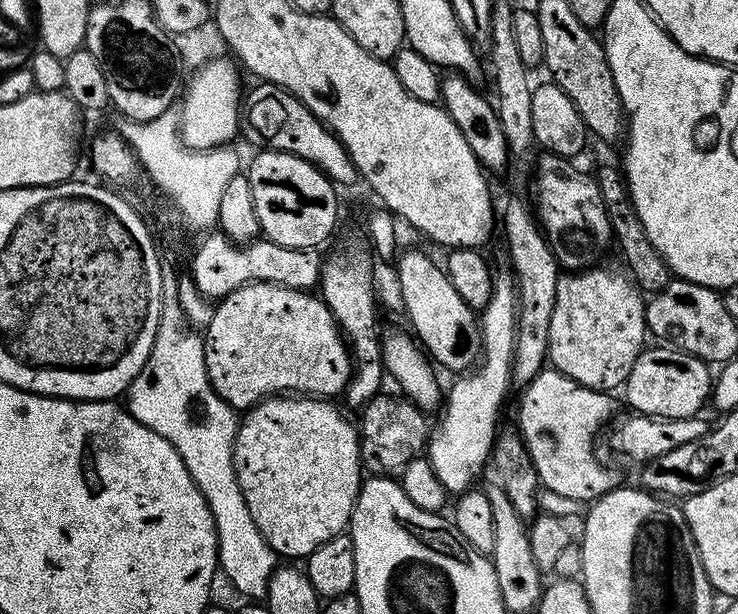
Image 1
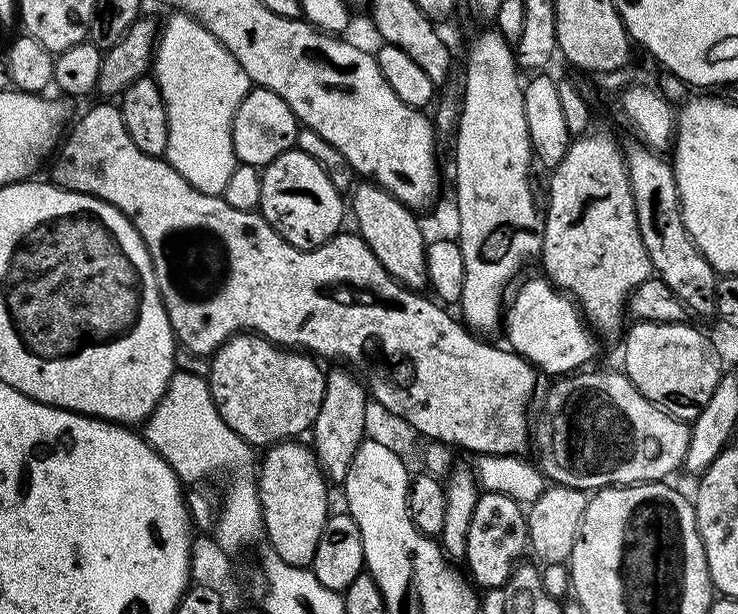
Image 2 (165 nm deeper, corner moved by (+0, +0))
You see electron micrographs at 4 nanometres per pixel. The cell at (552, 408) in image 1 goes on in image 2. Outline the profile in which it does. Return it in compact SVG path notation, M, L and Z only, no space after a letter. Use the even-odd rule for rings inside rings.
M100 102L104 104L96 104L92 109L89 110L88 113L85 114L84 117L81 118L80 121L77 122L76 125L72 128L72 133L67 136L66 139L59 145L58 151L55 153L54 159L56 161L52 164L52 176L50 176L51 183L62 187L69 188L72 192L84 192L88 196L96 196L100 200L105 200L108 204L112 204L117 210L120 211L123 216L130 221L130 223L138 230L138 234L142 238L142 242L146 246L146 250L150 254L150 258L152 259L152 265L154 266L154 274L156 275L156 281L158 282L158 290L160 291L160 297L162 298L162 302L164 303L164 309L166 310L166 314L170 318L170 326L172 327L172 333L175 334L179 347L181 349L184 348L188 352L193 352L196 356L204 356L204 358L211 357L213 352L216 352L220 349L231 336L237 335L237 333L242 332L251 332L258 336L264 336L271 342L271 344L279 344L280 347L286 348L289 350L303 350L313 357L321 358L320 356L325 356L328 360L336 360L332 362L339 362L341 365L347 366L351 371L362 374L363 379L366 381L367 391L370 393L371 399L377 400L382 404L382 406L386 406L386 409L390 410L393 414L398 414L399 418L404 418L406 422L410 424L414 428L416 432L419 433L421 437L425 441L435 442L440 445L445 446L453 446L452 444L457 444L460 448L465 448L468 452L474 452L473 454L479 454L481 456L484 455L504 455L504 456L515 456L517 454L523 453L522 450L525 447L526 449L530 444L530 408L528 412L528 403L532 400L532 395L536 392L536 376L538 377L537 369L533 368L532 364L528 360L523 360L517 352L509 350L507 347L501 346L501 348L495 348L492 344L487 344L487 339L481 338L479 335L473 334L459 319L456 320L451 316L449 309L447 307L441 306L435 299L429 298L427 300L426 297L420 296L419 291L413 290L411 288L405 288L404 285L400 284L391 274L386 270L386 266L382 266L382 262L378 262L378 258L374 254L374 250L370 250L370 246L366 243L359 234L352 234L352 236L344 236L345 234L337 234L332 237L332 239L327 240L325 244L322 246L318 246L317 248L309 248L307 250L302 248L295 248L293 244L290 242L286 242L283 238L280 237L279 234L276 233L275 230L272 229L270 225L268 225L268 221L264 219L263 216L260 215L259 211L247 212L246 210L234 210L234 206L230 206L230 202L226 202L223 198L223 195L211 196L210 194L206 194L205 192L200 192L196 188L192 188L190 186L190 182L186 182L186 178L182 178L182 174L178 174L178 170L174 170L171 164L168 163L167 159L161 158L159 156L151 156L150 154L142 154L142 150L138 150L138 146L134 146L134 142L130 142L130 134L126 130L126 126L124 125L124 119L122 118L122 114L120 113L119 107L115 103L112 102Z

